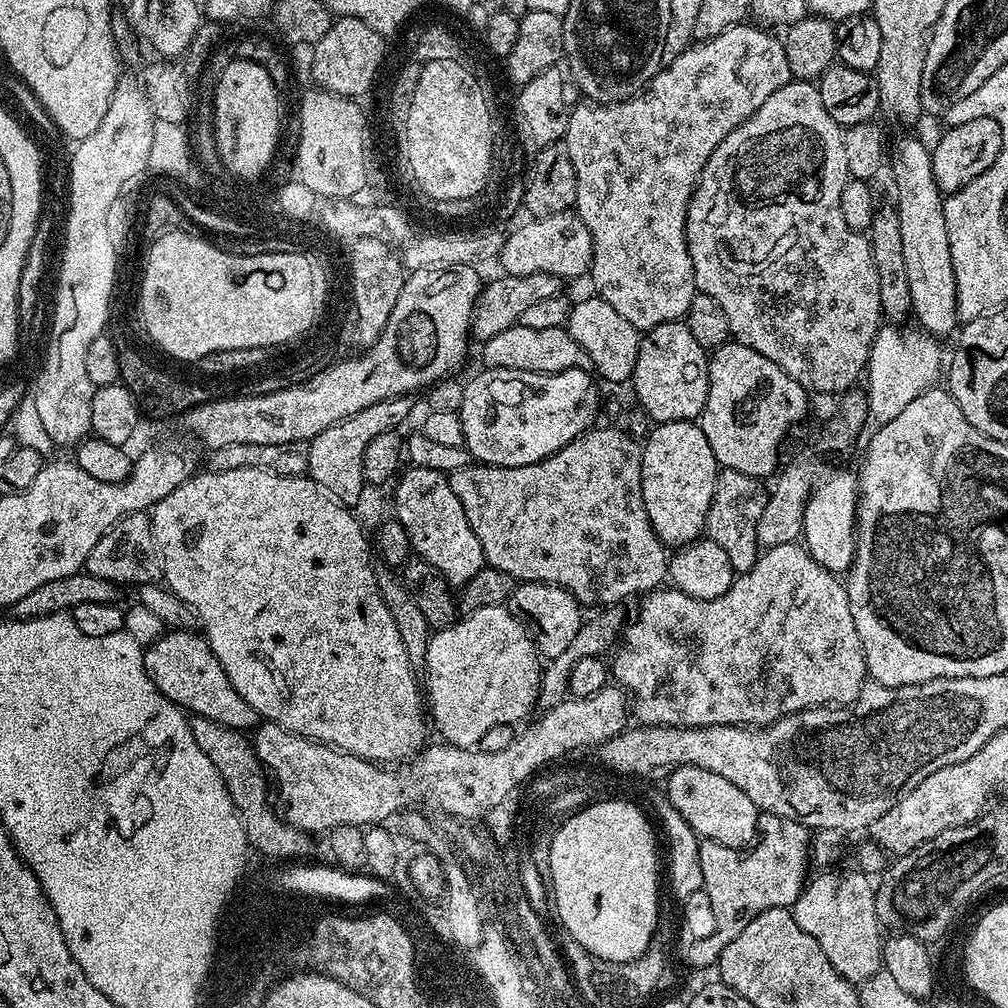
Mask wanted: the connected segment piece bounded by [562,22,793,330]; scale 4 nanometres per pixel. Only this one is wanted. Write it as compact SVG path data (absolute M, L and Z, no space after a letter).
M748 22L736 24L722 34L693 43L685 48L682 54L678 54L674 58L674 62L670 62L670 66L663 68L648 83L644 91L637 92L628 100L619 100L613 104L580 102L584 104L578 105L577 108L575 105L569 111L566 134L562 142L570 154L570 162L574 162L574 174L576 175L574 211L576 215L582 218L586 230L590 230L590 238L592 239L590 281L592 280L593 286L596 287L593 288L595 295L599 296L601 300L610 302L610 306L614 306L614 310L618 310L618 314L622 314L622 318L626 318L626 322L630 322L630 326L635 328L647 330L654 326L662 326L666 322L683 321L687 317L690 302L694 302L697 291L694 266L690 258L686 234L684 233L686 230L686 210L693 192L696 191L696 184L700 180L702 170L706 166L710 154L718 146L718 142L722 142L722 138L726 138L726 134L730 134L742 122L746 122L746 118L750 118L755 114L758 108L762 106L762 102L766 102L766 98L770 98L770 94L774 94L774 90L786 86L788 81L793 79L790 62L786 62L783 39L779 35L771 36L768 33L771 31L765 30L763 27L755 26L756 28L751 28L750 25L751 23Z

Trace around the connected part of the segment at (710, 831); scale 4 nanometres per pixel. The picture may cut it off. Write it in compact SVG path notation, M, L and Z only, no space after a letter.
M685 764L683 768L675 768L668 773L666 783L669 802L689 823L701 841L744 850L757 839L761 813L754 806L754 802L750 802L750 798L746 798L746 794L738 790L734 782L722 778L722 774Z

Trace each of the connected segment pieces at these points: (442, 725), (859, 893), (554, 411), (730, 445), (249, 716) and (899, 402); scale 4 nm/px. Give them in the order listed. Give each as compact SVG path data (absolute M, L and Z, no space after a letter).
M498 604L469 612L448 628L435 629L429 638L422 668L423 671L428 671L428 677L425 680L423 677L422 684L426 689L431 723L432 720L436 723L436 728L440 731L439 739L443 743L459 748L475 749L482 734L486 734L490 726L516 726L519 725L519 720L527 721L533 715L539 698L541 657L523 624L507 607Z
M830 870L821 871L824 873L813 884L811 881L805 887L790 911L792 917L798 922L798 926L802 926L802 930L806 930L806 934L810 934L810 938L814 938L814 942L818 942L822 950L826 950L826 958L830 958L830 964L838 970L838 974L842 974L842 978L846 978L854 985L863 986L874 973L881 971L882 968L882 935L880 936L882 925L876 916L876 889L873 881L868 881L871 879L859 870L826 871Z
M488 368L483 371L464 384L464 397L459 410L464 430L464 447L468 449L468 455L473 461L493 468L537 464L547 456L561 452L575 436L588 431L595 421L592 419L596 416L597 381L592 372L583 372L577 368L550 373L505 368Z
M729 342L711 353L706 406L698 423L720 468L765 478L777 471L781 463L780 447L788 431L807 414L808 399L808 389L794 382L786 370L774 366L770 358L762 358L750 346Z
M192 630L165 631L154 643L144 648L144 665L150 682L154 682L156 689L167 698L170 704L175 704L177 709L183 710L185 713L210 718L222 726L230 726L237 730L255 729L258 724L256 711L248 705L246 698L242 698L238 694L238 690L234 690L226 670L222 670L222 662L218 662L218 658L203 635L199 631L188 631Z
M892 322L885 323L877 332L868 355L866 369L868 415L873 421L876 420L877 425L890 422L890 418L898 418L898 414L902 414L902 410L906 410L906 406L910 406L910 402L914 402L914 398L918 398L918 394L922 394L927 388L933 387L939 381L936 379L939 376L941 379L942 376L942 360L940 364L941 341L937 337L928 335L923 330L917 330L915 327L913 327L914 329L900 327L904 326L897 326Z

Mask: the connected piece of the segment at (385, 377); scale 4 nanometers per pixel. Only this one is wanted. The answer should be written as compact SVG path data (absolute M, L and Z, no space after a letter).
M454 264L451 268L418 268L409 271L404 277L402 294L390 310L390 318L382 334L373 344L363 349L361 356L352 354L338 366L331 366L321 375L289 388L261 396L224 396L213 398L189 409L183 417L184 424L211 450L235 444L253 444L254 446L274 446L275 444L304 444L322 434L339 420L348 420L358 410L374 406L374 402L389 400L395 396L408 396L421 388L427 389L437 380L445 379L464 360L468 352L472 311L476 299L480 296L482 279L477 269L470 264Z

